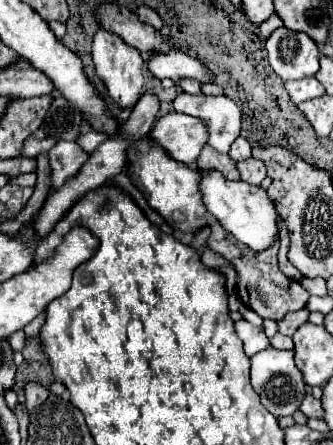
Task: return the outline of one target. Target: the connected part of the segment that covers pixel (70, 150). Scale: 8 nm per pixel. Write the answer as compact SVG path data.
M59 140L51 150L49 150L49 160L51 160L51 182L53 182L53 190L57 190L65 180L69 180L79 168L81 164L87 160L89 154L85 154L77 142L65 142Z

